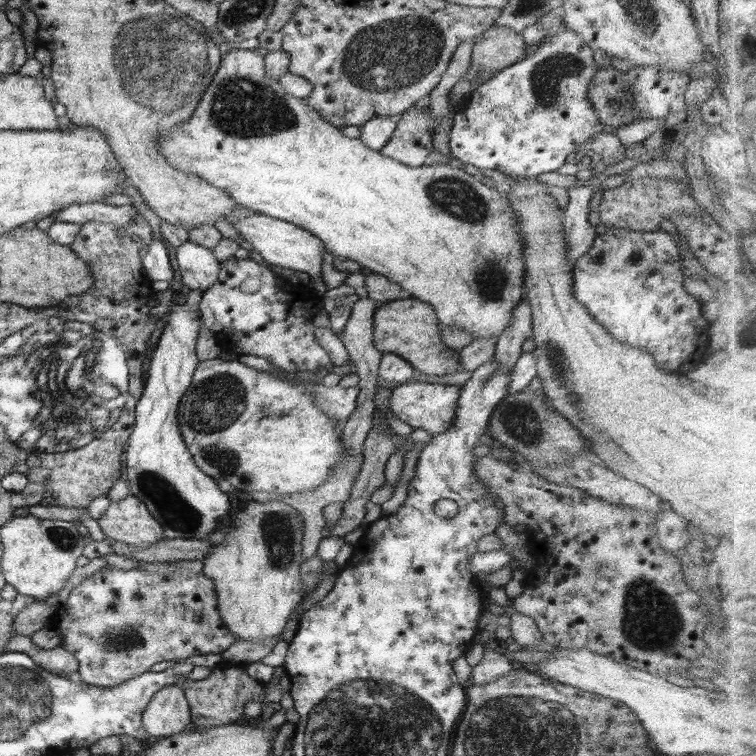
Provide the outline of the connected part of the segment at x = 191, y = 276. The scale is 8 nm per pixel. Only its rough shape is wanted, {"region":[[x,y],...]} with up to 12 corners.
{"region":[[191,241],[176,248],[189,290],[208,290],[220,262],[212,249]]}

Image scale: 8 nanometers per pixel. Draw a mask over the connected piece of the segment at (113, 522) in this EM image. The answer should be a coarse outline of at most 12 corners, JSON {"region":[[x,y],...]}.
{"region":[[134,495],[112,502],[98,523],[109,540],[147,547],[165,539]]}

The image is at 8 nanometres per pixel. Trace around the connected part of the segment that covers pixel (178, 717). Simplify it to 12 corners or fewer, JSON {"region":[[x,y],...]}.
{"region":[[182,685],[162,688],[144,709],[150,737],[185,733],[190,705]]}

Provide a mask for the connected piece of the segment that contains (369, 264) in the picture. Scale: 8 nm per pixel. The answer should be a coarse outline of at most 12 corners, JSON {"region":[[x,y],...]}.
{"region":[[230,50],[166,161],[498,338],[506,196],[344,136]]}

